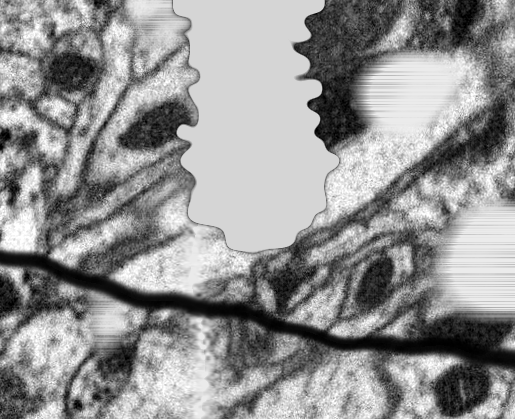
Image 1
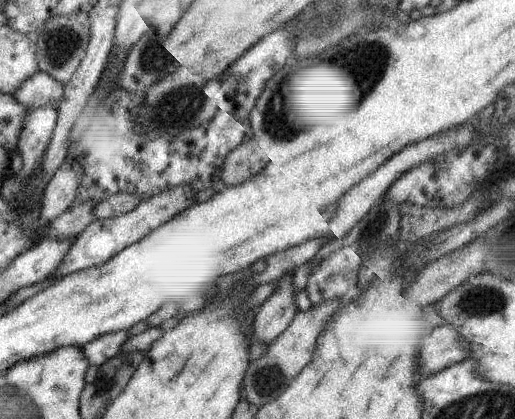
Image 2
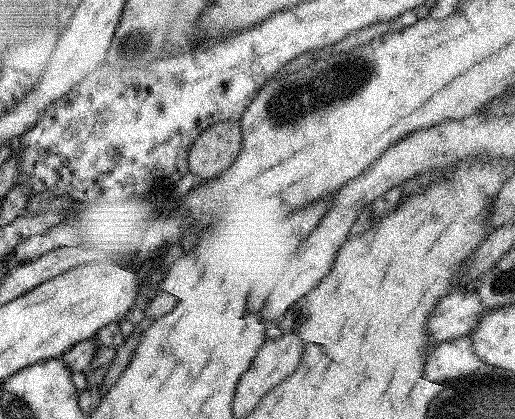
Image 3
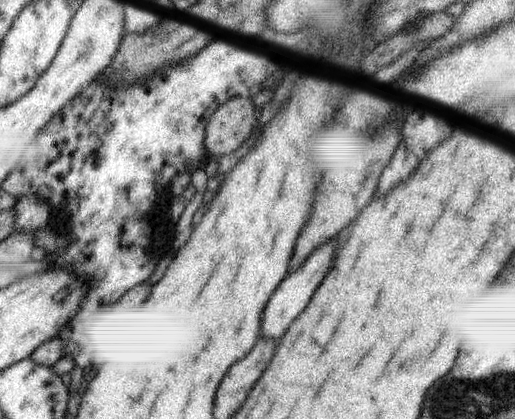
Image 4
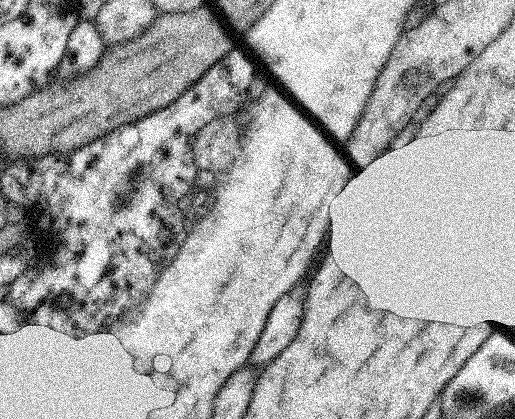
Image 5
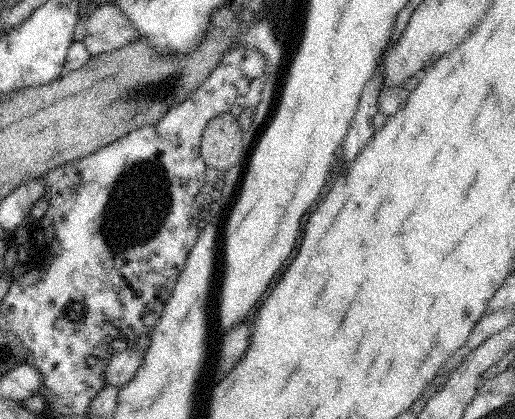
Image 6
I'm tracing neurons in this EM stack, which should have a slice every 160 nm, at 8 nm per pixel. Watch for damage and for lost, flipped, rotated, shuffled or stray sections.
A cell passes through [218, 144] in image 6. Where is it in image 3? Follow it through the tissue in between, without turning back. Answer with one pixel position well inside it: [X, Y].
[208, 157]

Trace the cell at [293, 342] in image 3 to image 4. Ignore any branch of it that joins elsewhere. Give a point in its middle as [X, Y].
[239, 379]

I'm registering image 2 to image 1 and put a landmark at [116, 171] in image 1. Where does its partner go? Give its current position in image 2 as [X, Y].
[128, 159]

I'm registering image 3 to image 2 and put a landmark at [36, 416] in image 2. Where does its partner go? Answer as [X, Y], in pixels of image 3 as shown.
[38, 412]

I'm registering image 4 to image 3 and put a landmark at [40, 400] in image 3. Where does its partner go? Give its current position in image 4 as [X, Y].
[31, 388]

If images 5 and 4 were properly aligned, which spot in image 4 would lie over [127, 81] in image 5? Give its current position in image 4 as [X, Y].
[130, 66]

